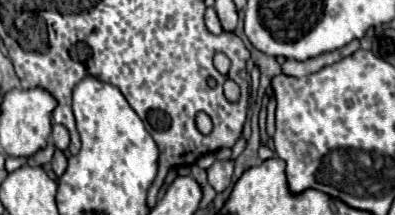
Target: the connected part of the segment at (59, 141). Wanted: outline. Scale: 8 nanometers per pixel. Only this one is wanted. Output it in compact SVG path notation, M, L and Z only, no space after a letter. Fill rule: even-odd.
M54 123L52 125L52 139L54 139L54 145L58 147L58 149L66 149L68 147L68 143L70 143L70 137L68 137L68 131L66 131L66 127L62 127L62 125L58 125L58 123Z

